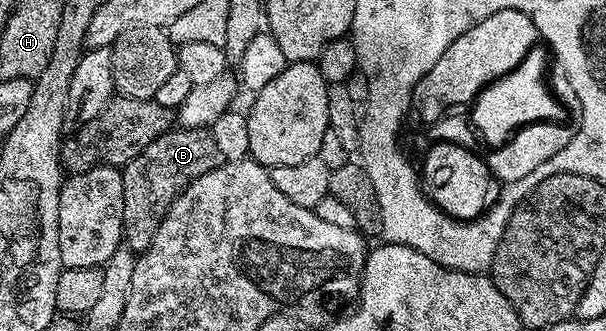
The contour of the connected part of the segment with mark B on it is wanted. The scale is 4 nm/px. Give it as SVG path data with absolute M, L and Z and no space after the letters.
M181 127L164 132L152 145L148 145L132 161L121 168L124 181L124 217L122 238L125 246L141 253L152 245L156 229L164 221L168 209L178 194L196 177L204 177L223 163L222 154L214 140L213 130L205 127Z

